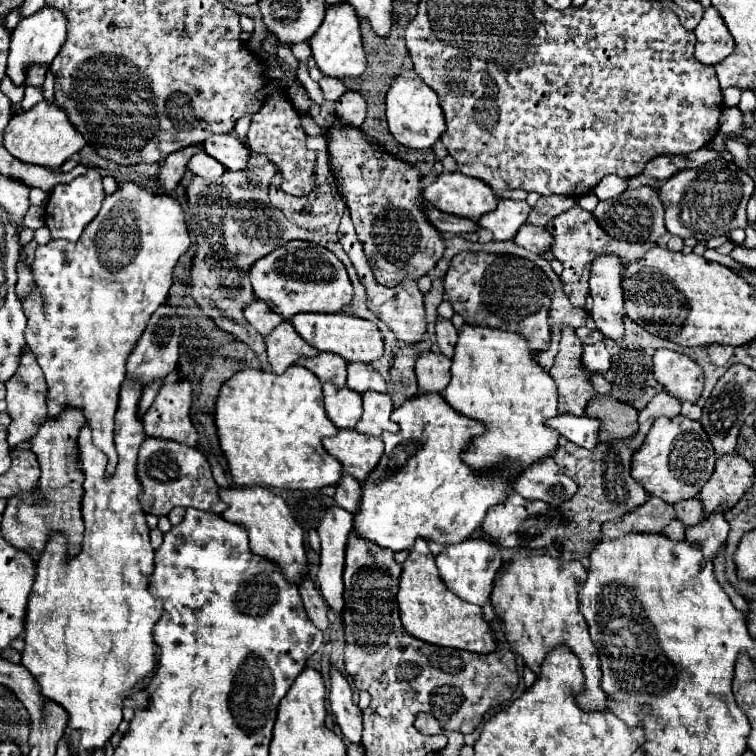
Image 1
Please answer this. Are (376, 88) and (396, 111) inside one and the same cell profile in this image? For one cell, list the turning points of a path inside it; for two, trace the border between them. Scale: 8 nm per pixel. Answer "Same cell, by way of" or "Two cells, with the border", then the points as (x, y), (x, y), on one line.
Two cells, with the border (413, 68), (404, 69), (389, 84), (385, 106), (387, 126), (398, 143), (414, 149), (430, 149)

